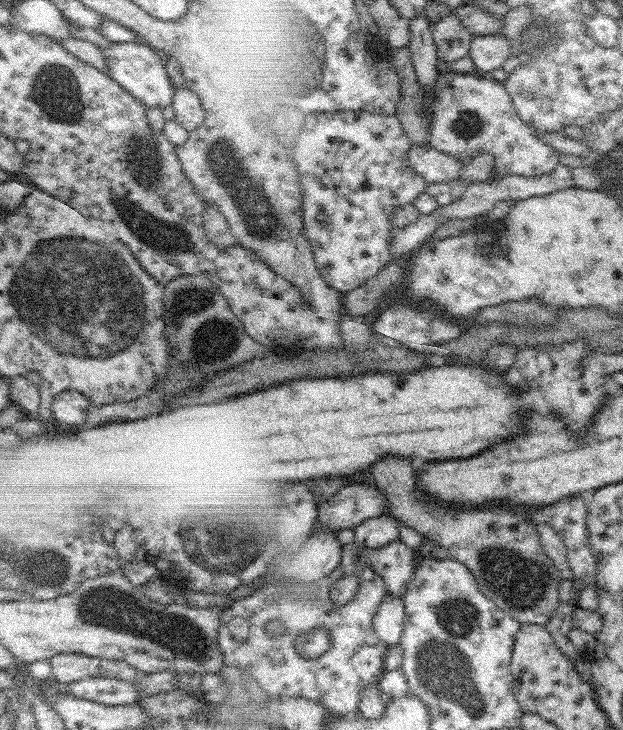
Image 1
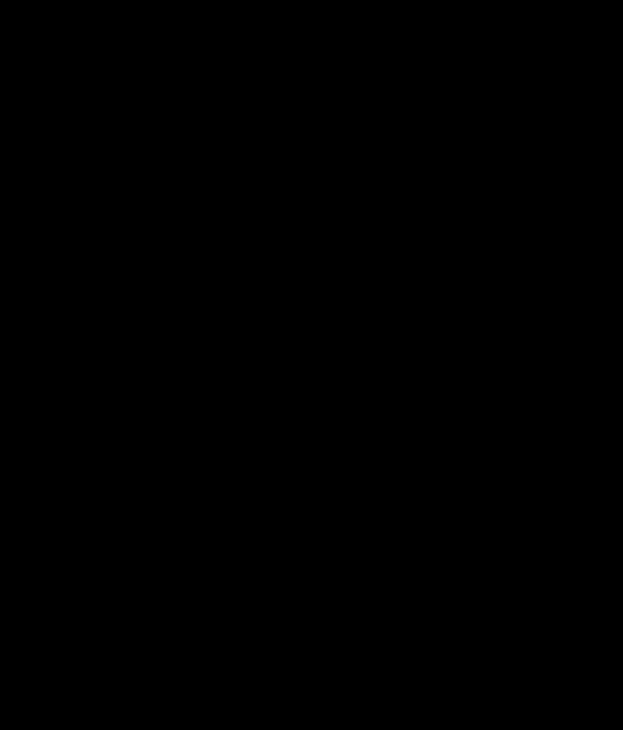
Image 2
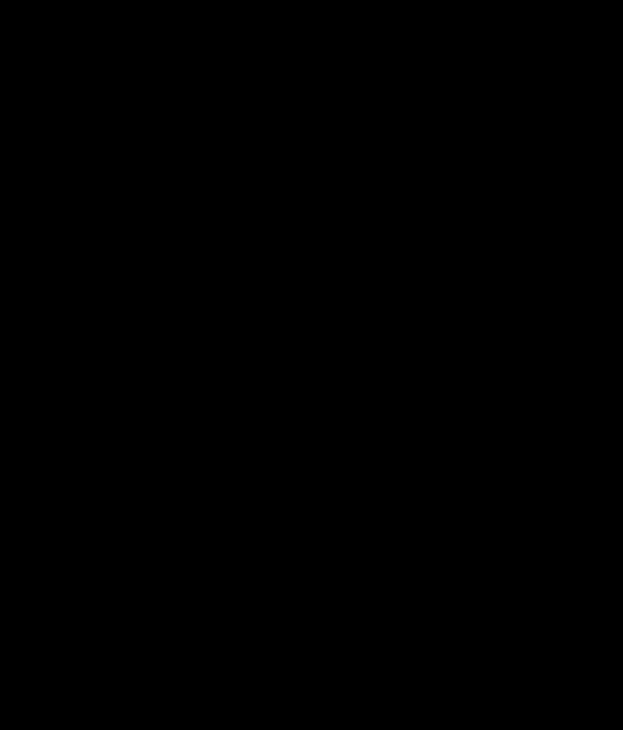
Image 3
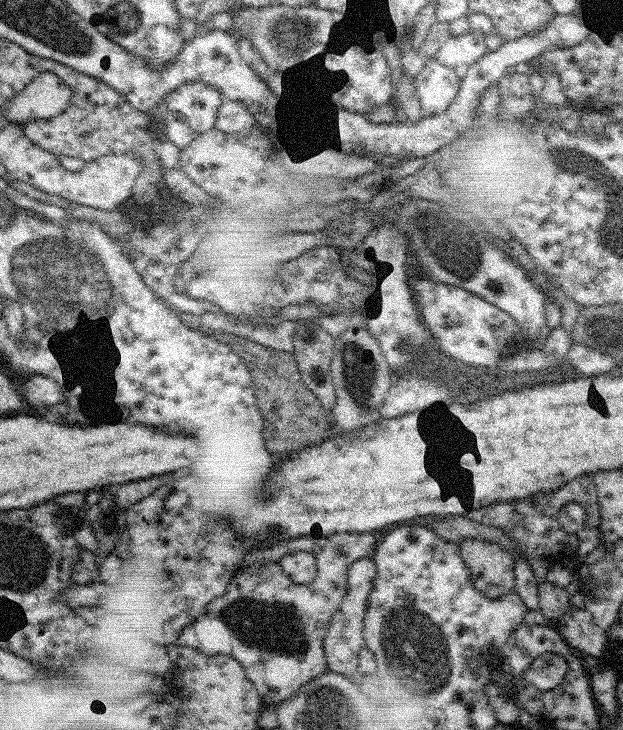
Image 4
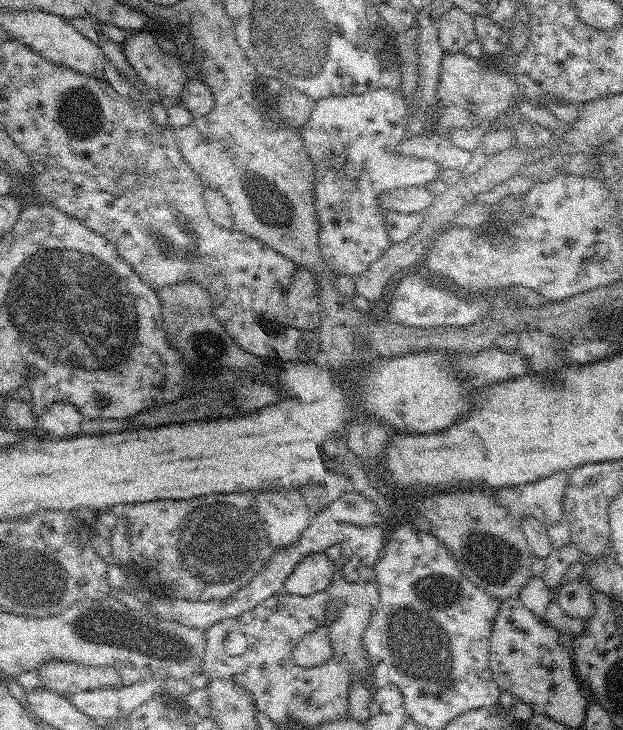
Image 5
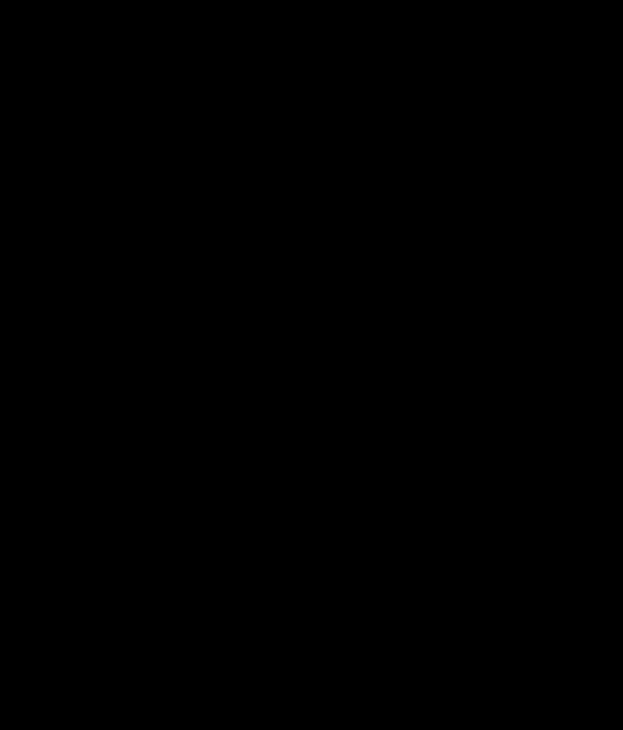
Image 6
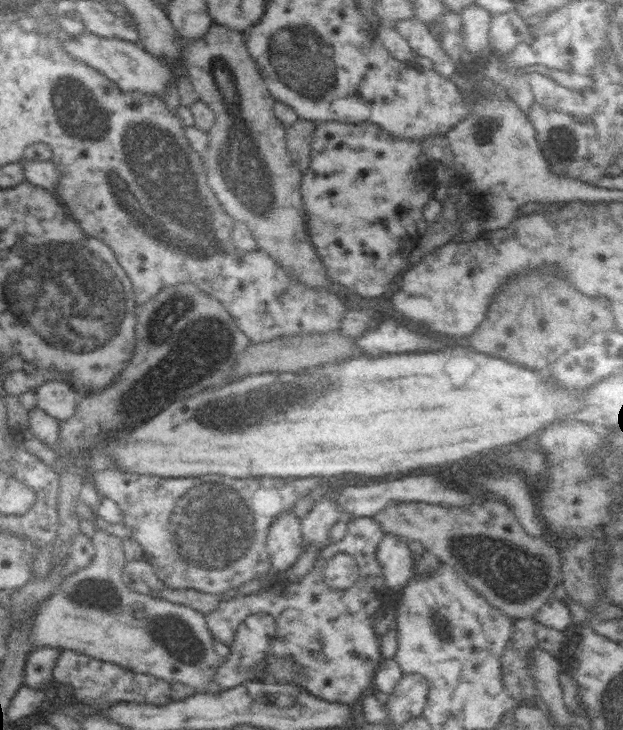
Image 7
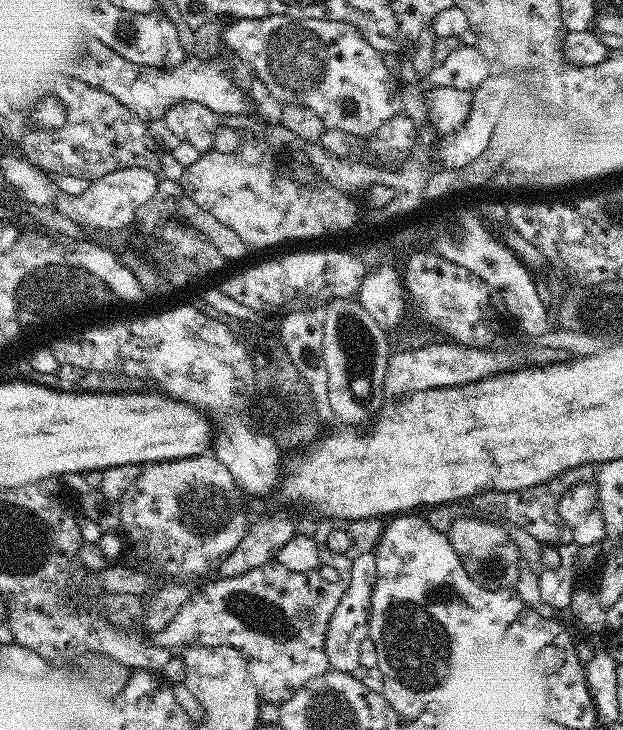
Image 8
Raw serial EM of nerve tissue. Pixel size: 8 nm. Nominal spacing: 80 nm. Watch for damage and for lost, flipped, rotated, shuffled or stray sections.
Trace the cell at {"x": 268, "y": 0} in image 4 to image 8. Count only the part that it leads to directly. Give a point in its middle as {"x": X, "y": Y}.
{"x": 198, "y": 2}

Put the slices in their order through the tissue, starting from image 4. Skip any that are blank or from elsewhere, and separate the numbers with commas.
4, 8, 5, 1, 7

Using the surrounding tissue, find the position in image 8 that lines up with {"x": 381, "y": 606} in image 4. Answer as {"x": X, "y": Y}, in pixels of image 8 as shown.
{"x": 379, "y": 598}

